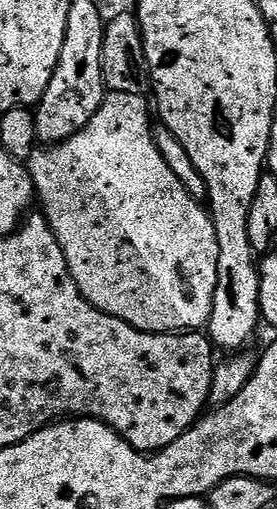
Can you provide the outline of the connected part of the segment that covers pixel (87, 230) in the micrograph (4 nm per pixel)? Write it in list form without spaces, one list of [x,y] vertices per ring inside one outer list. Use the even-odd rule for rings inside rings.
[[[109,92],[104,98],[102,107],[98,107],[98,115],[94,115],[94,119],[90,119],[90,123],[82,127],[82,131],[78,131],[68,141],[61,141],[60,144],[51,147],[38,147],[33,151],[26,162],[28,174],[32,177],[32,188],[38,198],[39,208],[58,239],[58,247],[64,249],[70,275],[74,275],[74,283],[78,283],[78,291],[82,291],[82,295],[94,308],[101,309],[106,315],[114,315],[130,323],[135,329],[141,329],[147,333],[200,331],[207,326],[212,314],[214,291],[218,283],[218,239],[209,210],[201,202],[192,198],[190,191],[182,187],[182,179],[178,179],[178,175],[174,175],[174,171],[166,167],[166,159],[162,159],[156,141],[152,137],[154,121],[153,118],[152,121],[148,118],[148,109],[150,113],[150,105],[145,98]]]

